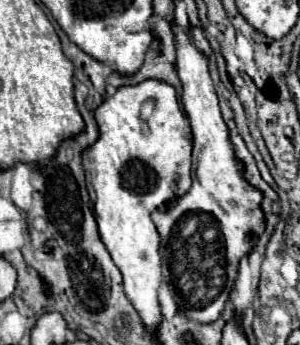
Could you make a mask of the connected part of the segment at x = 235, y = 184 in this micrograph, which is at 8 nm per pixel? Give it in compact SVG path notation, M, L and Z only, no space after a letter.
M176 22L172 24L172 34L174 34L174 46L178 54L176 70L182 82L182 106L184 106L184 112L188 116L188 122L194 134L192 178L198 184L192 184L186 194L182 194L180 198L174 198L164 208L154 210L152 220L162 238L160 254L162 254L162 264L164 264L164 280L170 286L170 294L174 302L178 304L180 312L188 320L210 324L222 316L222 310L228 302L230 290L238 276L238 266L242 258L254 250L260 234L264 232L264 210L262 210L264 194L244 178L244 164L242 160L236 158L230 136L228 136L228 126L222 120L222 114L218 108L218 96L214 92L212 78L208 74L206 56L196 50L192 38L184 36L184 30Z

